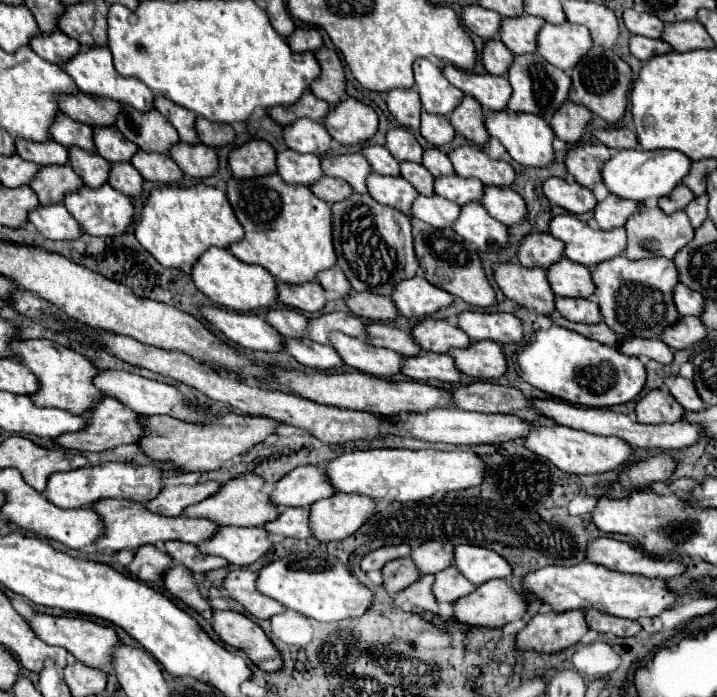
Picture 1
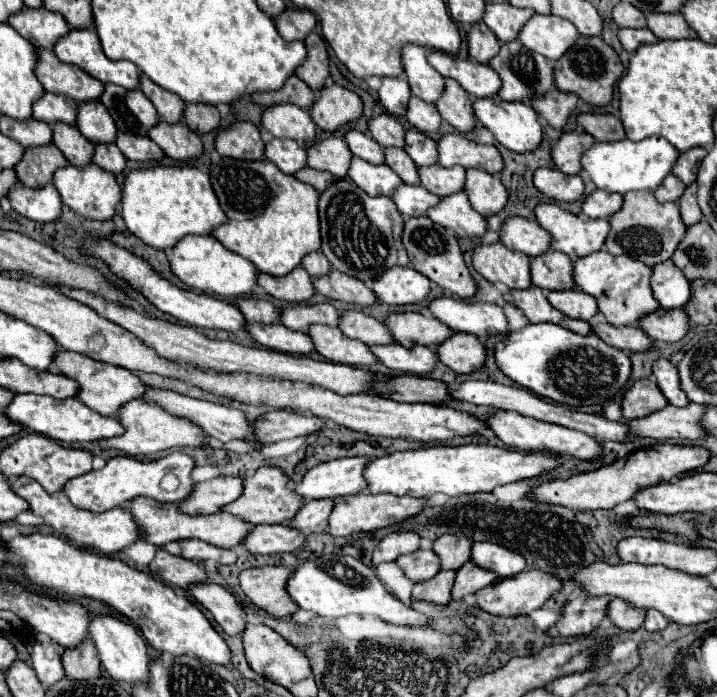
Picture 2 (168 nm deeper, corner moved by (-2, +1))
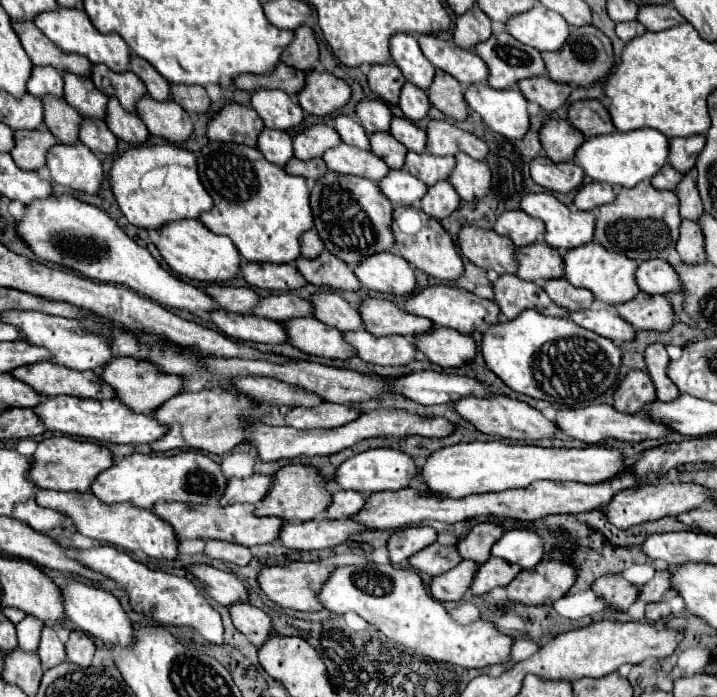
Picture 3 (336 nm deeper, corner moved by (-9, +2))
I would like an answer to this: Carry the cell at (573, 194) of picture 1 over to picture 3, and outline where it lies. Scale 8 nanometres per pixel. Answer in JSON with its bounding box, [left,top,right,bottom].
[530,157,584,193]

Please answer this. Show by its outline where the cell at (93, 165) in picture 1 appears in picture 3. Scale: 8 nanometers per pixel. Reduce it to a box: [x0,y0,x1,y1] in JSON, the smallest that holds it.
[42,95,82,145]

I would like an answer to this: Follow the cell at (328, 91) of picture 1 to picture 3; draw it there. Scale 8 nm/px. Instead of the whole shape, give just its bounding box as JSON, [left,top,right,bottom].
[282,25,320,73]

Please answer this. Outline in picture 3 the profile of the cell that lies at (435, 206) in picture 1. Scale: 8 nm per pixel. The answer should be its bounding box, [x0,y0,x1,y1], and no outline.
[378,169,428,207]

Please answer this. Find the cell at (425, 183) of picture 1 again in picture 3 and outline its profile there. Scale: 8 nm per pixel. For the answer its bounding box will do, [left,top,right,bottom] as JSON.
[370,133,408,169]

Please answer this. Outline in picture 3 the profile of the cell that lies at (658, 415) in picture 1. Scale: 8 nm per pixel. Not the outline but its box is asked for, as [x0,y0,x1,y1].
[614,371,656,413]

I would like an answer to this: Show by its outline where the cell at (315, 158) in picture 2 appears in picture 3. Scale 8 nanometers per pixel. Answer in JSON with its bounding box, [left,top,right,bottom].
[294,125,342,161]

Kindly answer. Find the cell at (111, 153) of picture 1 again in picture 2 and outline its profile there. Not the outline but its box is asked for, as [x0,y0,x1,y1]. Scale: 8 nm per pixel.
[77,100,117,144]

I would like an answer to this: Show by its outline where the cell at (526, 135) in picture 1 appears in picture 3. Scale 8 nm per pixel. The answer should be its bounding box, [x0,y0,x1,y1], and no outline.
[464,85,530,139]

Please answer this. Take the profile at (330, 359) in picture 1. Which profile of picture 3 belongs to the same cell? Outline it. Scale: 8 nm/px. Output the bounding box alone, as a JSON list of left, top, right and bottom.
[210,309,288,343]

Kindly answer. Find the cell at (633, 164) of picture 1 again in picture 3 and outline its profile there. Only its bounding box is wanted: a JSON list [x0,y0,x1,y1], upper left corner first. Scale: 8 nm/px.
[574,129,670,187]

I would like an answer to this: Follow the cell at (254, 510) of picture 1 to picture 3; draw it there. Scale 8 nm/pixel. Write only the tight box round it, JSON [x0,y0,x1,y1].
[256,463,330,523]

